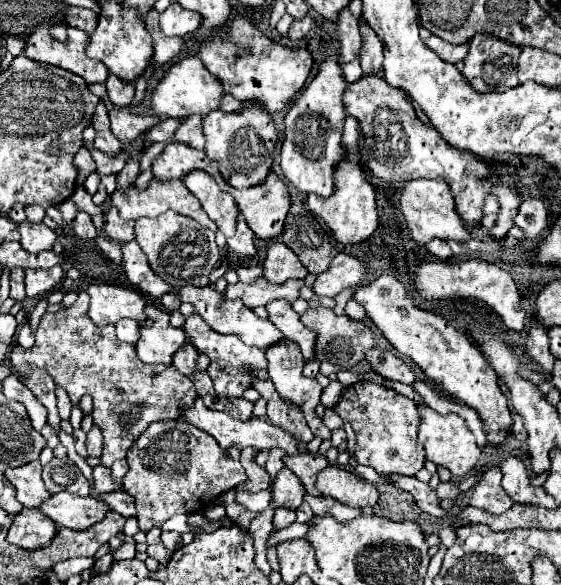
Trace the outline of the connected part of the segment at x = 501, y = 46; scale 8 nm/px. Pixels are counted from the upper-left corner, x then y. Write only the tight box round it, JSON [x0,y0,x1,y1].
[463,34,521,92]

